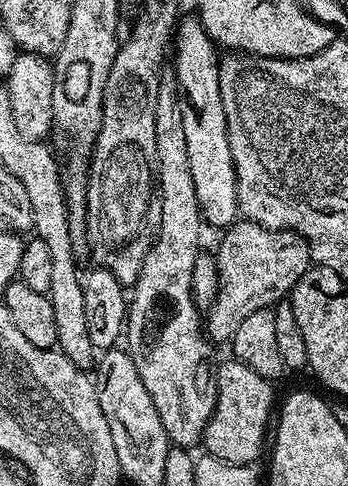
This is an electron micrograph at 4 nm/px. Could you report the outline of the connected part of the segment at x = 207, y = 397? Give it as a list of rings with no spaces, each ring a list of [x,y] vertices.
[[[163,70],[160,77],[160,89],[156,93],[156,234],[150,244],[150,251],[146,254],[144,265],[138,274],[138,280],[132,284],[132,294],[128,299],[128,314],[126,316],[126,329],[124,332],[124,347],[129,351],[132,361],[136,361],[136,369],[140,373],[140,381],[144,381],[144,389],[148,389],[148,397],[152,397],[152,405],[156,405],[156,413],[160,413],[160,421],[166,430],[166,436],[170,439],[171,444],[176,447],[193,448],[201,444],[202,434],[206,426],[210,424],[210,418],[216,405],[218,389],[216,386],[216,375],[210,371],[210,346],[211,340],[204,330],[204,319],[200,314],[200,309],[194,304],[194,294],[192,293],[192,265],[196,265],[196,257],[200,254],[198,247],[198,234],[204,228],[202,211],[198,207],[198,198],[196,197],[196,185],[192,185],[192,169],[188,165],[188,144],[184,137],[184,113],[180,113],[182,104],[182,94],[178,91],[178,81],[173,70]]]

